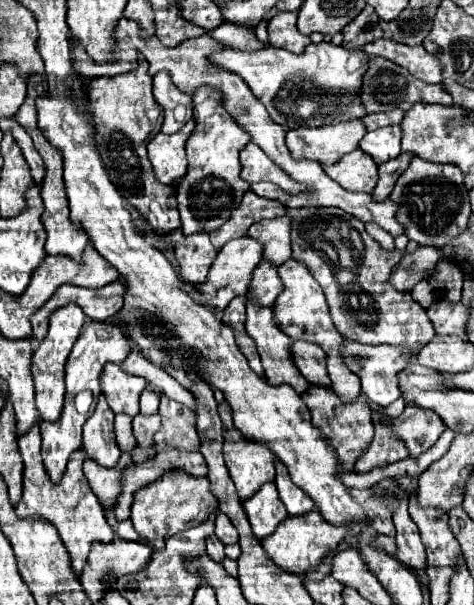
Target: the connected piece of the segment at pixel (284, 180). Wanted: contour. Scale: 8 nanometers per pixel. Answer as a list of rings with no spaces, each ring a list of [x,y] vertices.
[[[247,143],[241,153],[241,177],[247,183],[259,183],[259,181],[271,181],[275,185],[279,185],[283,191],[287,193],[301,193],[303,185],[291,181],[287,177],[287,173],[283,173],[265,153],[261,147],[257,147],[255,143]]]

